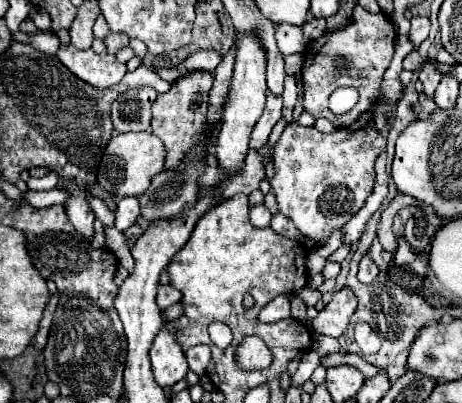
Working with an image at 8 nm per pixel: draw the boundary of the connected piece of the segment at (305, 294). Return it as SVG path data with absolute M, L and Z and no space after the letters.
M305 285L295 294L299 296L308 307L315 306L323 296L318 290L312 290L309 285Z

